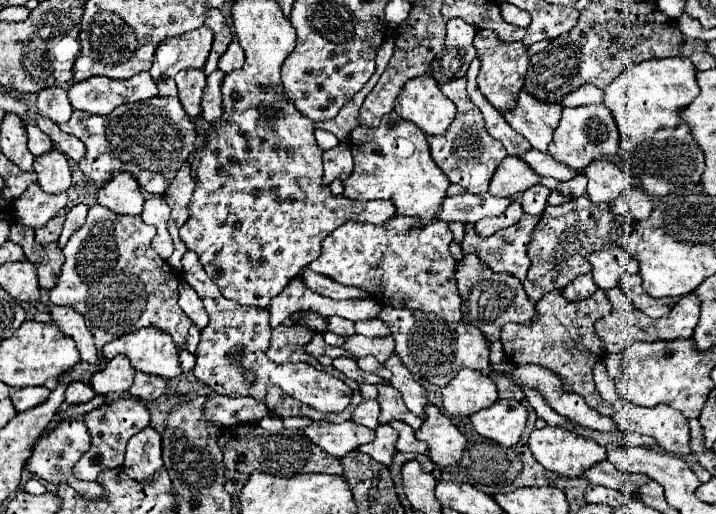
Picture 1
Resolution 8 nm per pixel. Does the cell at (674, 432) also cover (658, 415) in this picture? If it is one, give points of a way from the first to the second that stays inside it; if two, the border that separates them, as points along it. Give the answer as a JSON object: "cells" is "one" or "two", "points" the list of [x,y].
{"cells":"one","points":[[673,432],[669,423]]}

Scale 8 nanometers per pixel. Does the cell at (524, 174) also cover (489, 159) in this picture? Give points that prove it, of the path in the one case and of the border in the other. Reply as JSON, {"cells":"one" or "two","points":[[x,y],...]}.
{"cells":"two","points":[[488,191],[489,184],[499,164],[508,155]]}

